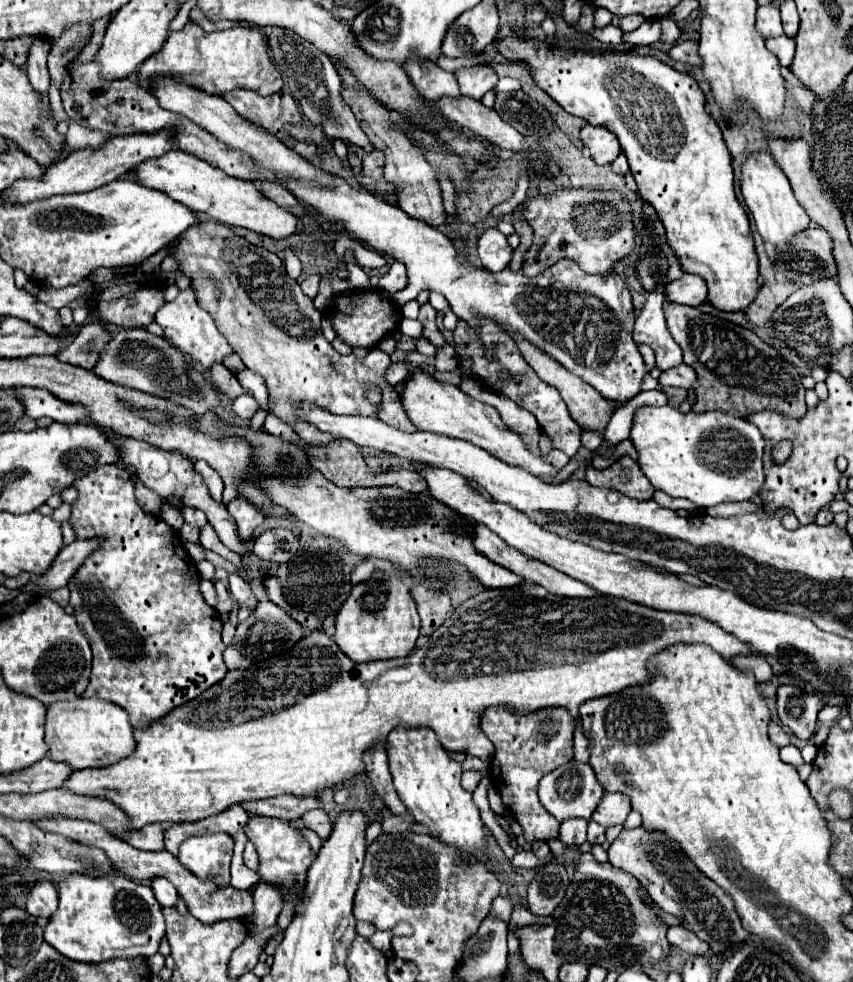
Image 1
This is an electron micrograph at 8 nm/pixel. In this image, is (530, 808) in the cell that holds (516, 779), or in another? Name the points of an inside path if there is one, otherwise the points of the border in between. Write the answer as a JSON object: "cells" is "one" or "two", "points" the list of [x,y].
{"cells":"one","points":[[523,787]]}

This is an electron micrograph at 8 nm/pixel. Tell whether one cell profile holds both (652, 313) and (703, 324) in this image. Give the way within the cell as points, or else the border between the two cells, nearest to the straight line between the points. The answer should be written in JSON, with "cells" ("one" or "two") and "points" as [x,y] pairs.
{"cells":"two","points":[[665,300],[663,310],[668,331],[674,338],[674,341],[682,348],[683,364]]}

